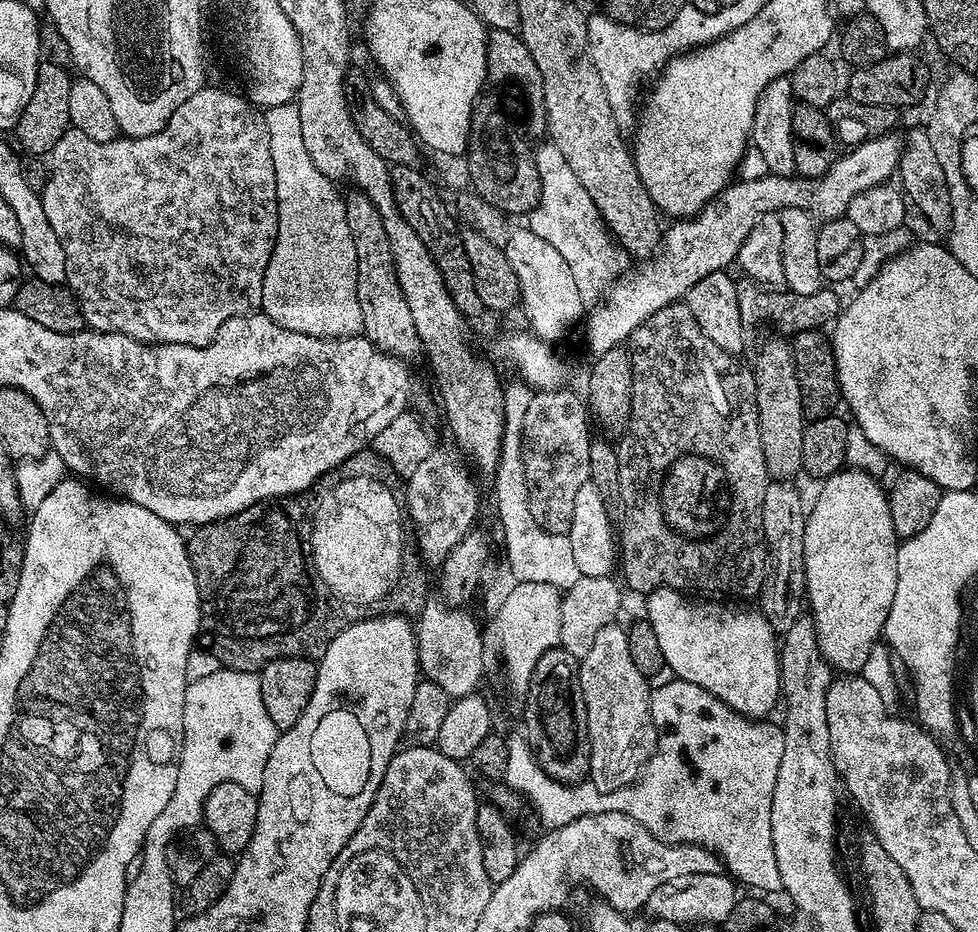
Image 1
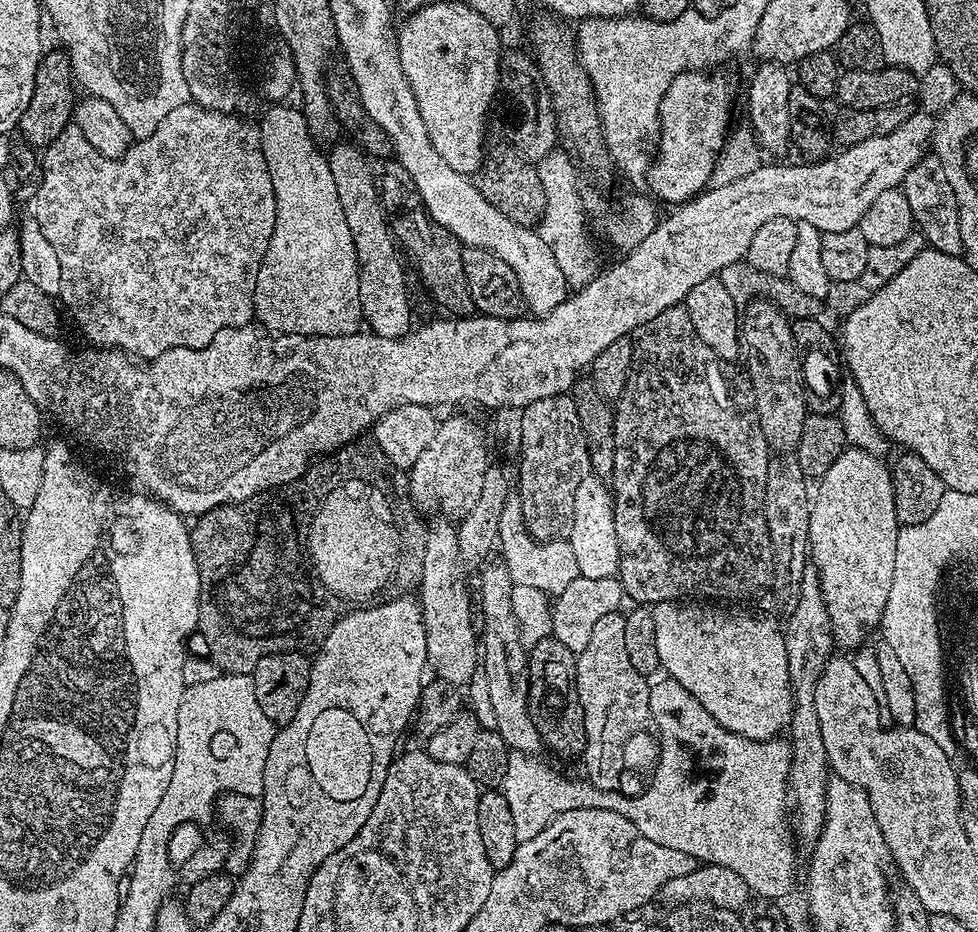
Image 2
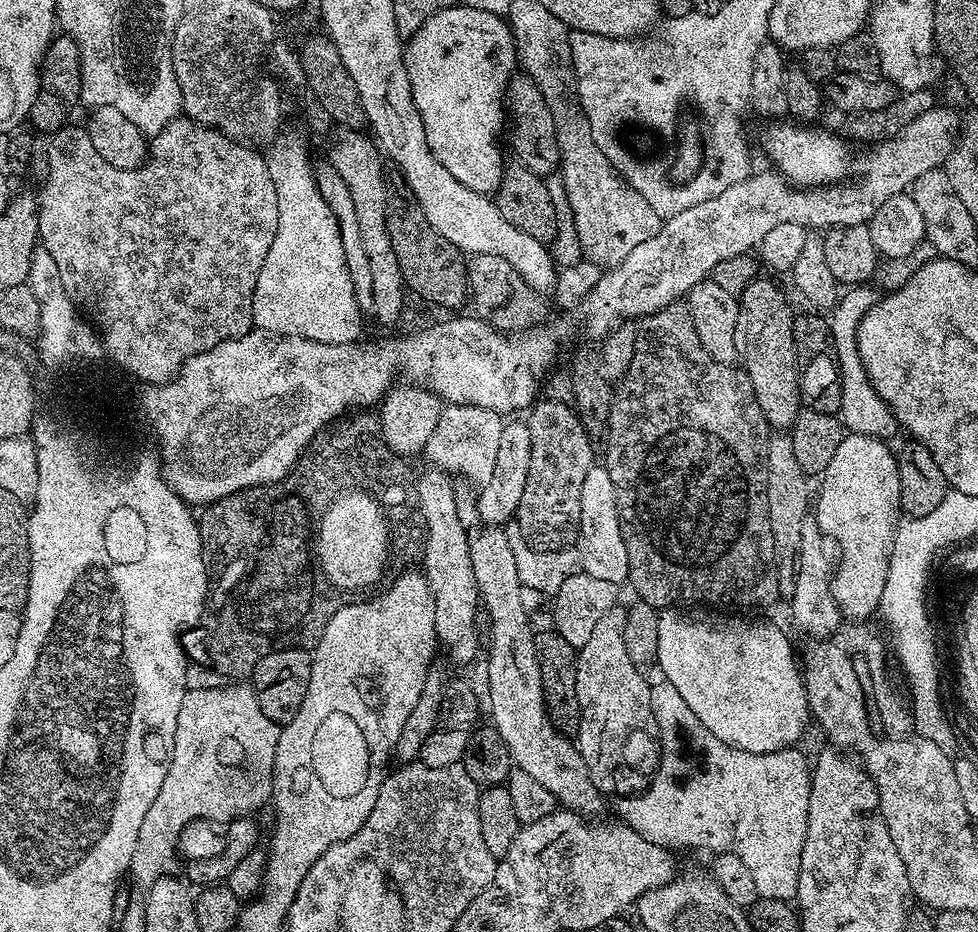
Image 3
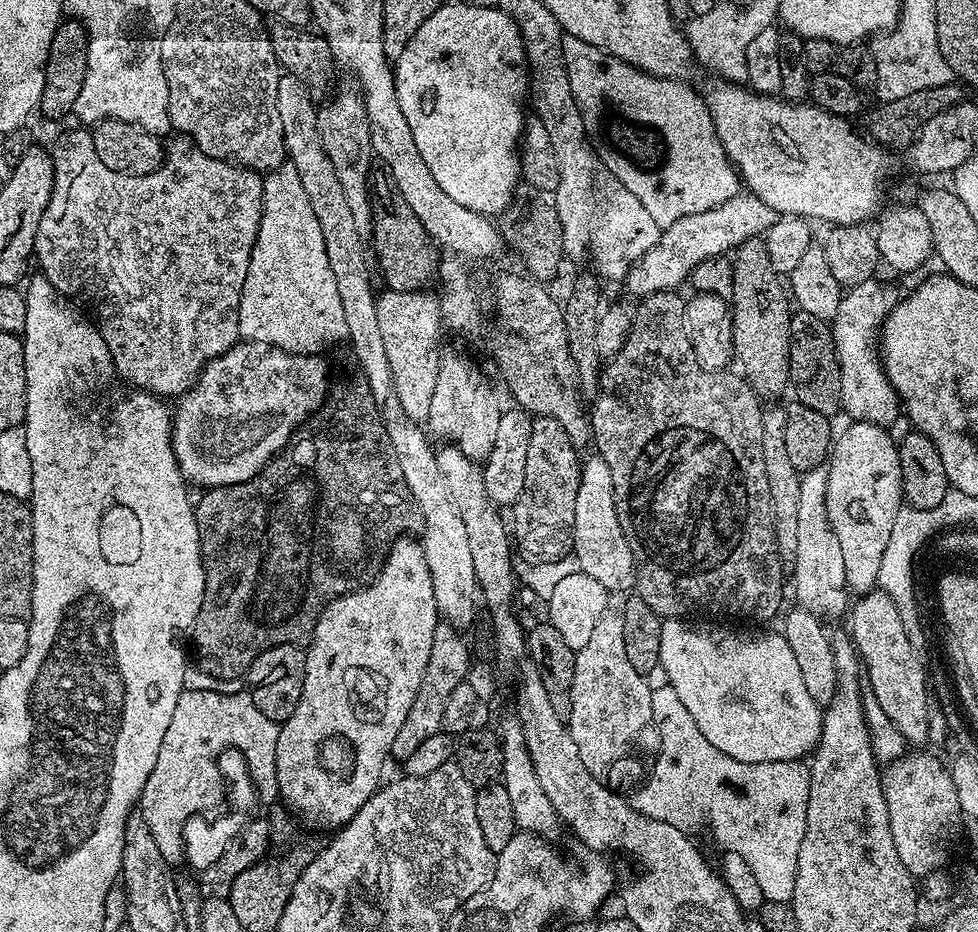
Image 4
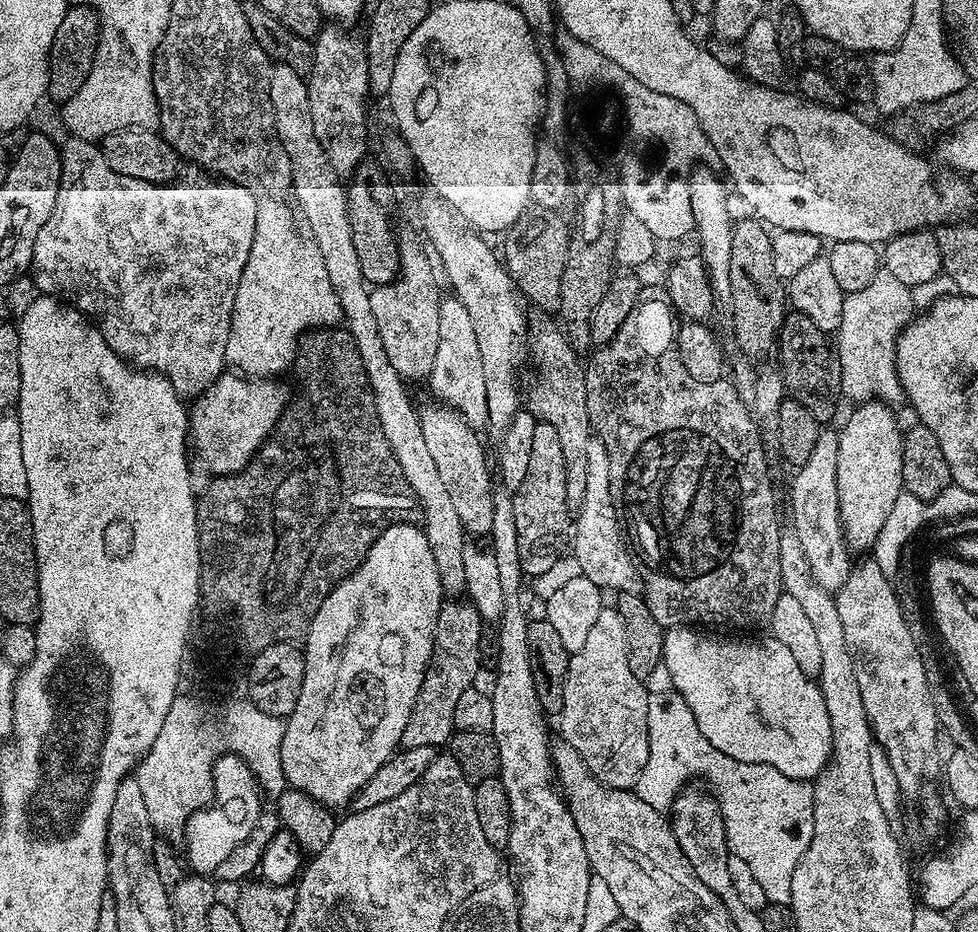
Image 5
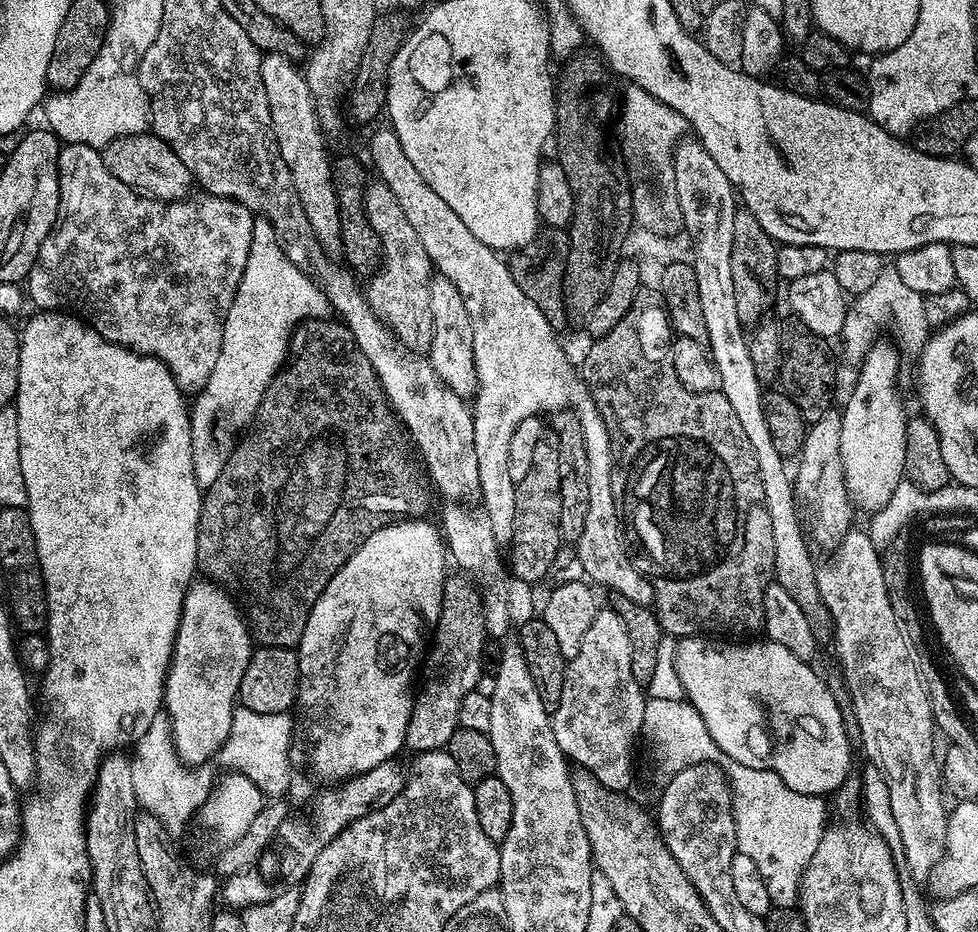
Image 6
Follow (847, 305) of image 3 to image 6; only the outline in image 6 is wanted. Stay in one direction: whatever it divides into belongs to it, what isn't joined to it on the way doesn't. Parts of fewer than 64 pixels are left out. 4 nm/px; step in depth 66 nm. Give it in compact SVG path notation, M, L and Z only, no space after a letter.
M888 266L882 274L878 274L878 279L870 290L866 290L861 296L855 297L848 305L846 322L842 333L844 340L844 356L853 366L859 365L863 361L864 355L872 349L873 344L881 339L880 331L893 320L896 324L908 328L924 328L928 320L924 317L925 297L920 295L918 290L910 290L902 278L898 278L895 267Z

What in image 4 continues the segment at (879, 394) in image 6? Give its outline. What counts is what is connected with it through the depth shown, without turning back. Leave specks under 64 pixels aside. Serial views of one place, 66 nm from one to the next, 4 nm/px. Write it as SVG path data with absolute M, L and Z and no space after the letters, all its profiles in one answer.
M849 423L844 433L835 437L826 461L826 514L842 546L846 562L846 582L853 593L873 591L878 584L882 553L890 542L894 518L905 503L902 490L902 466L898 462L898 444L892 432L877 424Z

